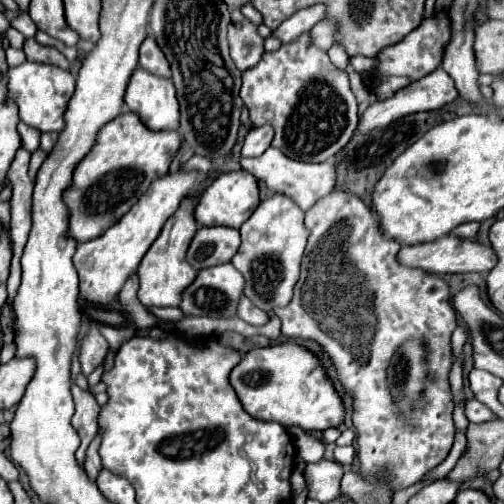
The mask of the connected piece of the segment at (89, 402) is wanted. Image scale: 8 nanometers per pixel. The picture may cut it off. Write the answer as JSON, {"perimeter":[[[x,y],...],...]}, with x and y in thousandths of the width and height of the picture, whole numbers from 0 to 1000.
{"perimeter":[[[153,762],[141,770],[145,794],[149,794],[149,825],[145,825],[145,845],[153,849],[161,865],[161,885],[153,893],[153,913],[165,921],[169,917],[169,893],[185,865],[192,861],[192,825],[200,817],[200,806],[192,802],[188,786],[173,774],[161,774]]]}

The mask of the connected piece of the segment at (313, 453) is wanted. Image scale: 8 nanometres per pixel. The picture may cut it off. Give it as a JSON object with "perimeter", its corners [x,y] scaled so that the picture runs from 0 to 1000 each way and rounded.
{"perimeter":[[[573,849],[573,861],[589,889],[589,905],[597,905],[605,917],[633,917],[641,909],[645,881],[637,869],[601,849]]]}

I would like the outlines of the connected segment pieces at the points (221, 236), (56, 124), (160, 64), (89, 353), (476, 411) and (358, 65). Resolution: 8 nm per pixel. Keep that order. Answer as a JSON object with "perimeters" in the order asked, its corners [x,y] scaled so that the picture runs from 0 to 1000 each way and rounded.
{"perimeters":[[[[403,448],[391,456],[375,488],[371,516],[387,536],[446,524],[458,520],[458,512],[470,504],[474,484],[474,456],[450,448]]],[[[46,123],[38,131],[18,135],[14,143],[14,187],[30,198],[38,214],[38,238],[81,258],[81,262],[121,262],[129,254],[125,222],[133,214],[137,194],[149,183],[149,155],[137,139],[101,131],[101,127],[73,127],[73,123]]],[[[300,71],[280,87],[276,131],[296,139],[300,147],[312,147],[312,151],[323,151],[323,155],[339,155],[335,123],[331,123],[327,107],[319,103],[319,95],[312,91],[312,83]]],[[[185,647],[177,655],[173,667],[165,667],[165,683],[161,683],[161,698],[157,698],[157,718],[161,718],[161,734],[169,746],[177,746],[196,722],[204,722],[208,702],[216,694],[212,675],[200,667],[200,659]]],[[[942,790],[923,798],[923,825],[927,825],[931,837],[966,837],[966,833],[978,833],[978,817],[962,802],[942,794]]],[[[704,111],[704,115],[696,115],[696,127],[700,127],[700,135],[704,135],[708,143],[716,143],[716,139],[736,143],[736,139],[744,139],[744,131],[748,131],[748,115],[732,115],[732,111]]]]}

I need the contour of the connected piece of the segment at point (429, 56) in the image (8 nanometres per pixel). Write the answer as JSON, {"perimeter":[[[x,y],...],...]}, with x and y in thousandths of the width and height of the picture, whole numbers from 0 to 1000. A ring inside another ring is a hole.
{"perimeter":[[[863,28],[851,40],[839,40],[831,56],[823,56],[812,71],[804,71],[804,79],[796,79],[796,87],[784,87],[780,95],[764,95],[748,111],[752,131],[744,139],[744,147],[752,147],[752,171],[744,175],[744,187],[752,190],[752,198],[780,190],[792,175],[804,175],[819,159],[831,159],[831,155],[847,151],[851,143],[859,143],[879,119],[879,103],[891,83],[891,67],[895,67],[891,32]]]}

